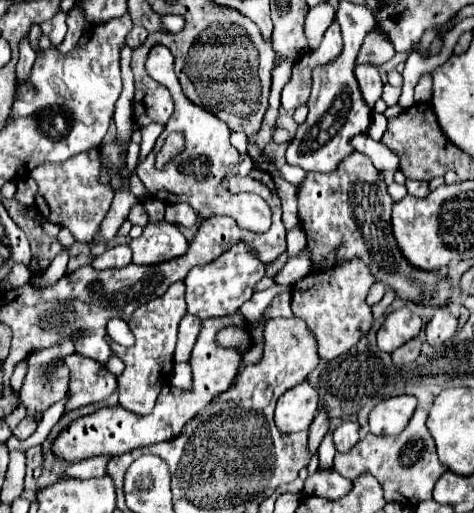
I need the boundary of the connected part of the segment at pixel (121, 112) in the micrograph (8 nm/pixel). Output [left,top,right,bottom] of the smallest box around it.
[115,44,133,152]

